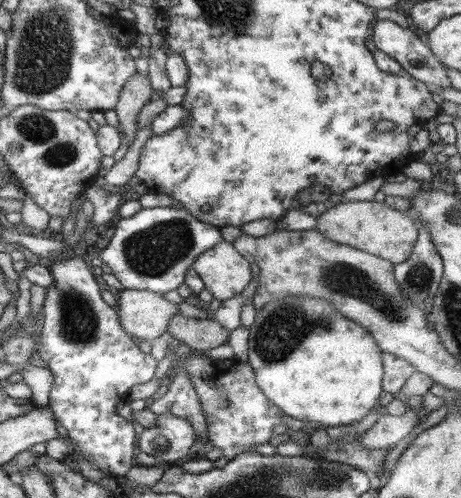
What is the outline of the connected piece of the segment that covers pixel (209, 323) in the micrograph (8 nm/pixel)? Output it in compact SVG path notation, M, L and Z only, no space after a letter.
M174 314L169 322L172 338L196 351L207 351L228 342L229 332L213 318L190 318Z

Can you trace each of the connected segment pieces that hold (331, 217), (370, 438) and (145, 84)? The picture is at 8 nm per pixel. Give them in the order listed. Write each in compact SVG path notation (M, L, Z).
M342 201L317 216L317 231L326 238L346 246L357 247L358 250L377 255L390 261L395 266L409 261L416 242L420 237L420 227L406 212L401 212L385 205L384 202Z
M409 405L406 410L404 415L390 415L384 412L372 427L359 436L359 442L372 449L392 449L419 425L417 411Z
M134 74L126 81L125 88L121 92L121 101L115 110L119 119L119 126L122 127L126 138L129 140L129 146L135 139L138 132L138 114L152 98L154 89L149 85L149 78L144 74Z

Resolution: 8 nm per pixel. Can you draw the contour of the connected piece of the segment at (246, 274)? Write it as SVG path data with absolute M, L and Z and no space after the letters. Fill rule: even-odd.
M224 241L206 251L193 264L193 269L216 300L239 296L252 280L252 268L233 243Z

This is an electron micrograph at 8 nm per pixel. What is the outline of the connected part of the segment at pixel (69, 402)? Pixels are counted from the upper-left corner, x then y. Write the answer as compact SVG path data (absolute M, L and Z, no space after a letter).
M81 254L58 261L48 269L54 276L54 283L46 288L44 322L38 327L40 339L36 350L38 356L48 362L48 368L53 374L48 405L55 418L66 428L68 437L76 443L70 455L82 456L110 478L120 481L134 464L136 432L130 422L116 414L116 404L126 398L130 386L144 384L155 378L158 361L150 353L144 354L138 348L137 340L118 324L116 318L120 318L119 314L102 300L99 280L94 278Z

